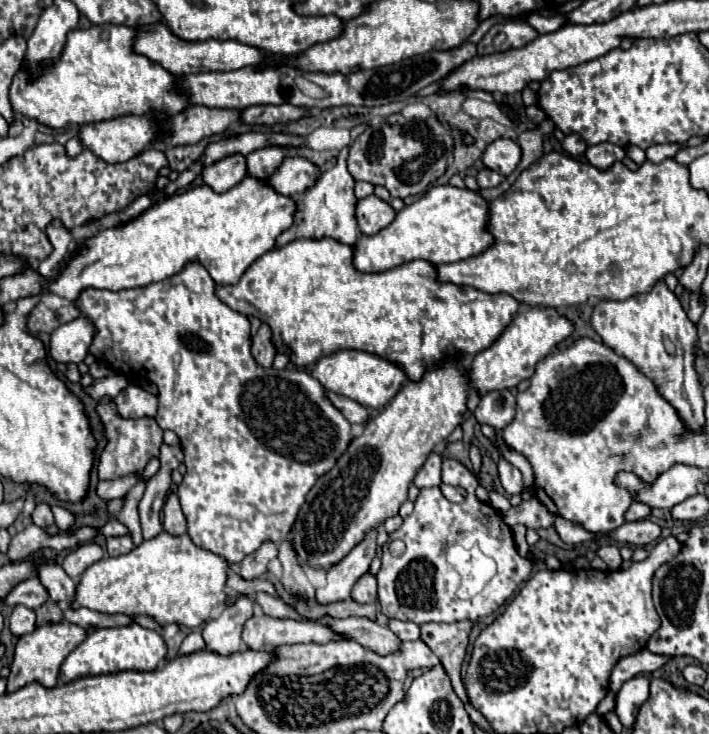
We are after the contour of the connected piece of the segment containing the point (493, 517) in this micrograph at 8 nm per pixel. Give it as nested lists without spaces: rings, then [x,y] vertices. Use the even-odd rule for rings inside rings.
[[[443,458],[443,482],[451,486],[461,486],[467,490],[467,496],[461,504],[449,502],[439,488],[423,488],[415,500],[415,510],[409,514],[401,528],[395,530],[389,540],[401,538],[405,542],[405,552],[401,556],[391,556],[389,542],[383,546],[379,580],[379,602],[387,618],[411,620],[415,624],[425,622],[457,622],[457,620],[477,620],[481,616],[493,614],[505,600],[515,592],[515,588],[529,578],[531,562],[519,556],[513,532],[503,522],[499,510],[491,504],[481,502],[475,496],[477,480],[475,476],[453,458]],[[451,544],[461,544],[471,548],[477,544],[485,556],[491,556],[497,564],[497,574],[471,598],[461,598],[457,592],[463,580],[457,580],[457,574],[449,576],[447,566],[447,548]]]

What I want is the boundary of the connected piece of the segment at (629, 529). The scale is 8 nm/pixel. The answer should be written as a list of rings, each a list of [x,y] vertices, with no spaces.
[[[637,520],[637,522],[627,522],[619,526],[617,530],[611,532],[611,536],[619,542],[647,546],[647,544],[653,544],[661,536],[661,526],[651,520]]]

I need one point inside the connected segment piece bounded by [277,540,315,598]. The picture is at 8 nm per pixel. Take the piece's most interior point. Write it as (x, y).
(294, 579)

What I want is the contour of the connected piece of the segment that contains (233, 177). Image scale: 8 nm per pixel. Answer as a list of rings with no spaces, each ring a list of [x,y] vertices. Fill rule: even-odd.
[[[243,154],[227,156],[211,166],[205,166],[201,176],[203,182],[215,192],[227,192],[247,176],[247,160]]]

